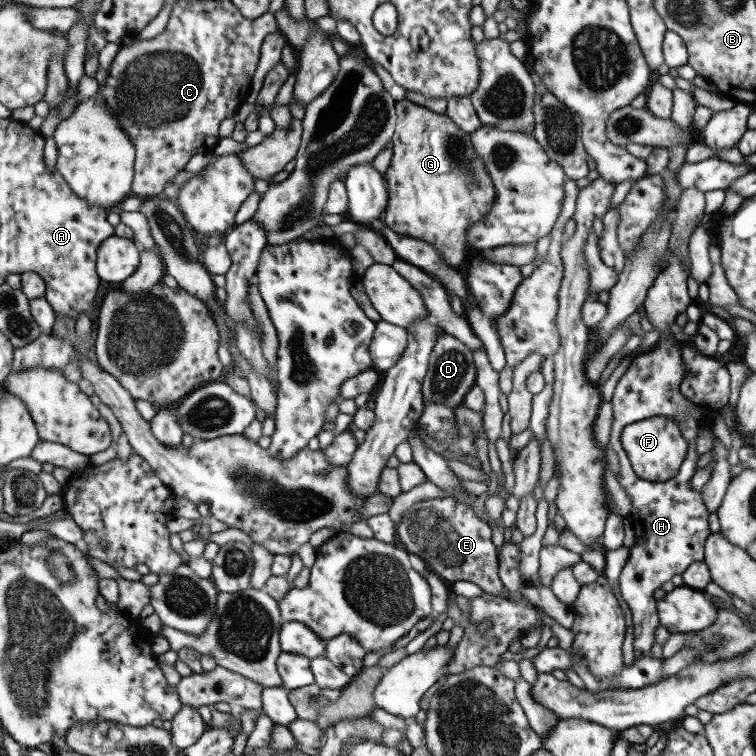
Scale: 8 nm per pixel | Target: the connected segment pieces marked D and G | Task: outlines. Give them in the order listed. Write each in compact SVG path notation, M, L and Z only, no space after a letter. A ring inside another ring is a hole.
M442 332L431 349L428 367L421 383L423 406L427 402L441 404L449 409L457 408L465 393L474 385L475 373L472 350L459 339Z
M407 98L405 100L401 99L396 101L394 104L394 109L394 113L396 114L396 122L393 136L391 136L390 140L391 160L389 166L387 169L385 169L385 172L381 173L382 178L385 180L385 182L387 182L388 192L387 207L383 212L385 224L387 225L387 228L389 228L391 232L395 232L395 234L411 236L411 238L417 238L417 240L423 240L423 242L431 244L431 246L433 246L437 252L441 252L439 253L439 258L441 258L441 262L443 262L443 264L461 269L466 262L467 252L470 250L469 246L467 246L467 237L465 237L467 228L471 226L471 223L479 222L479 220L482 220L482 218L485 217L485 214L489 213L495 198L495 191L493 190L493 185L491 184L491 177L489 177L489 173L486 172L483 161L479 160L479 157L475 155L473 145L471 144L469 138L469 133L459 130L459 127L445 114L445 112L442 114L435 113L426 107L409 101Z

